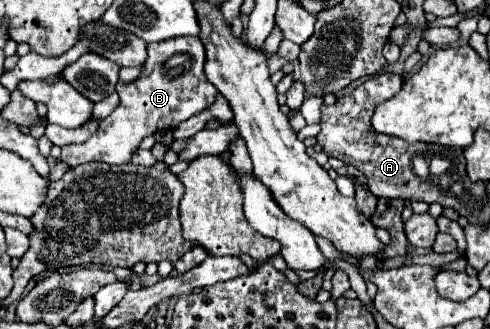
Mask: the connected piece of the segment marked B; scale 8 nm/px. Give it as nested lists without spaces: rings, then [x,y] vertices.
[[[179,36],[163,42],[147,44],[147,60],[143,72],[137,80],[125,84],[117,82],[115,90],[121,98],[119,106],[99,124],[97,132],[83,144],[63,146],[61,160],[67,166],[79,166],[85,162],[105,162],[105,164],[127,164],[137,152],[141,140],[159,130],[173,130],[183,120],[199,114],[203,108],[211,106],[217,90],[203,72],[205,48],[197,36]]]

